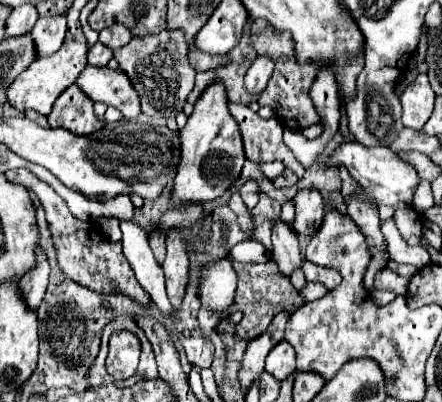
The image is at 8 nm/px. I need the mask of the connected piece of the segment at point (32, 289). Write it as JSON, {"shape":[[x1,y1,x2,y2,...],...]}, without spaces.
{"shape":[[36,247,36,267,30,269,28,273,24,273,22,281,20,281,20,291,24,293,24,299,28,301,28,305,32,305,34,309,40,305,40,301,46,293,48,275,50,275,48,257,42,247]]}

